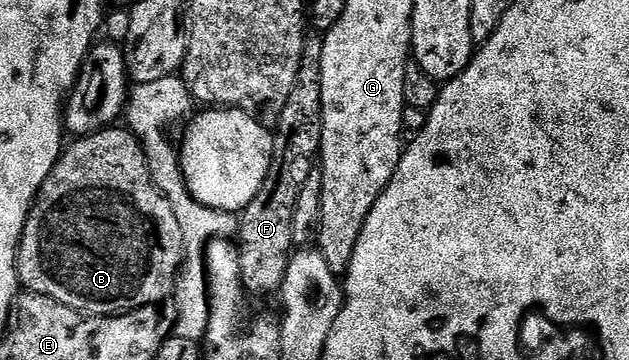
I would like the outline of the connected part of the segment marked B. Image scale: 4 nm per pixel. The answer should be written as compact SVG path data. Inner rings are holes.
M107 128L97 130L86 138L71 141L58 157L56 168L44 180L40 192L34 197L34 204L30 207L30 215L24 224L22 243L18 245L18 280L23 291L40 296L48 296L68 308L77 310L83 316L113 316L115 314L129 314L131 310L139 310L145 306L157 307L158 302L165 303L174 290L174 282L178 278L178 271L185 257L184 236L180 232L180 224L176 221L176 212L172 212L172 204L164 200L160 188L150 175L148 160L142 151L142 145L129 128Z

